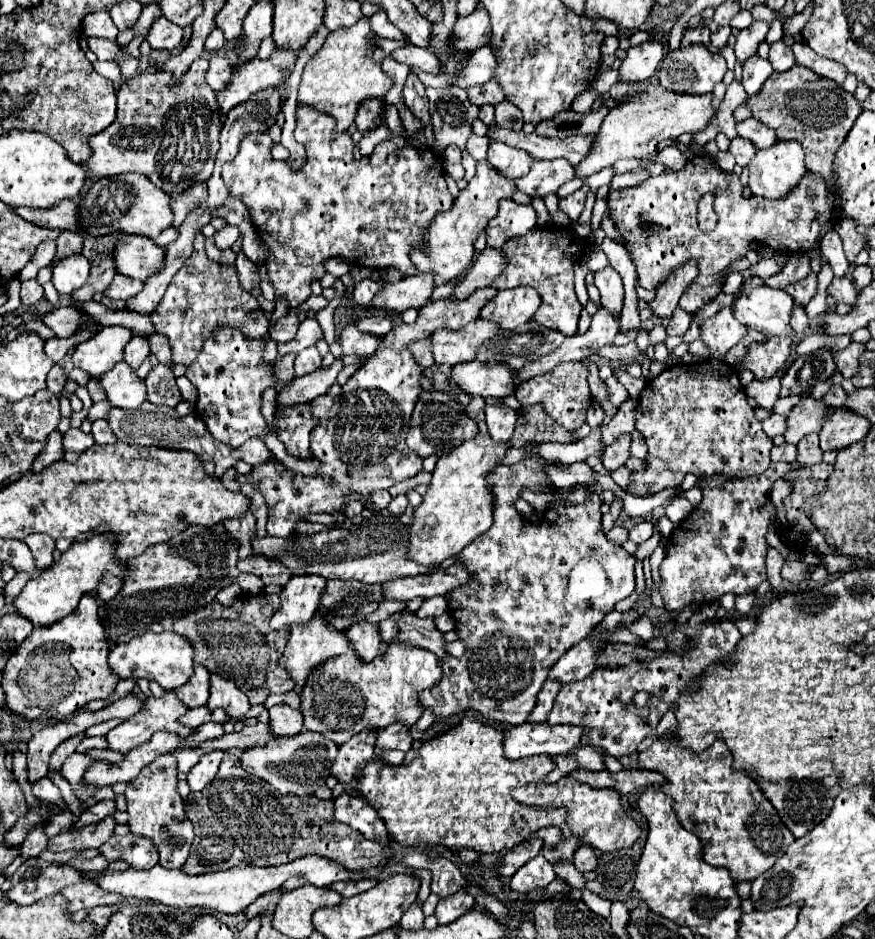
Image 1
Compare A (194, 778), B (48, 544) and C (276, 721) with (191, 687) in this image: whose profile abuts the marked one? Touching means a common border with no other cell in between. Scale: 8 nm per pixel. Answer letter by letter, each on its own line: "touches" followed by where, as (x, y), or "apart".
A: apart
B: apart
C: apart

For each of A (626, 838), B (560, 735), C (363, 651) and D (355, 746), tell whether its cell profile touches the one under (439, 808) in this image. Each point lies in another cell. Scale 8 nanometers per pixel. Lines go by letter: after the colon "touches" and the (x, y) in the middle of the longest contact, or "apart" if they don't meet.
A: touches (532, 806)
B: touches (521, 757)
C: apart
D: touches (362, 769)

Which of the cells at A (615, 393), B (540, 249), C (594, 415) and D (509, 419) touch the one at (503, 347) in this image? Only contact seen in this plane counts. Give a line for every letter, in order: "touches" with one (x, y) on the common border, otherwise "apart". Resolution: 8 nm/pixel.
A: apart
B: touches (549, 328)
C: apart
D: apart

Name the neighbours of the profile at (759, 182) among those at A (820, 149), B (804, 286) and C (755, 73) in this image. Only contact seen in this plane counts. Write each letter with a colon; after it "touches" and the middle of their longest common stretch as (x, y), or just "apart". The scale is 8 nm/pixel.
A: touches (802, 150)
B: apart
C: apart

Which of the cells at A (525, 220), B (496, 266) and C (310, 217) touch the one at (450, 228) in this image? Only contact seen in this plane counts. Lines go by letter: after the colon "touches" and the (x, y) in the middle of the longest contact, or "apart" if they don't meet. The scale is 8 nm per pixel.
A: touches (496, 212)
B: touches (466, 270)
C: touches (425, 234)

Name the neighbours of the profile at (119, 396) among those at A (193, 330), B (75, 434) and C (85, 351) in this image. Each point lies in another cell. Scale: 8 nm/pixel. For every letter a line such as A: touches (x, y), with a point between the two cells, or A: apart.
A: apart
B: apart
C: touches (111, 369)

